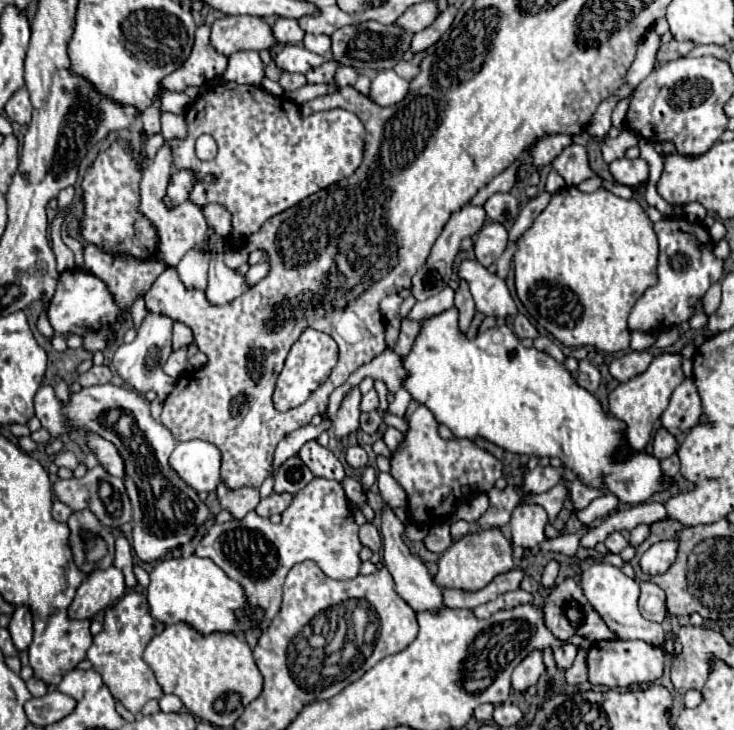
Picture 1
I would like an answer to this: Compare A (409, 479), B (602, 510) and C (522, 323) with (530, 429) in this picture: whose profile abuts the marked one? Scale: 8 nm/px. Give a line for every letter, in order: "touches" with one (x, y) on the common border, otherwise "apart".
A: touches (430, 412)
B: touches (616, 496)
C: touches (516, 333)

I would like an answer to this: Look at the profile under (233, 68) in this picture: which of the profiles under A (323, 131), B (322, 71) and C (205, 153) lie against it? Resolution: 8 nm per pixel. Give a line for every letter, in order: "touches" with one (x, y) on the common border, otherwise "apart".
A: touches (240, 83)
B: apart
C: apart

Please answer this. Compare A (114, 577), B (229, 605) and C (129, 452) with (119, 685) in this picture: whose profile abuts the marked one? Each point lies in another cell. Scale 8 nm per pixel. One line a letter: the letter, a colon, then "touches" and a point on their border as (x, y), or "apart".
A: touches (115, 602)
B: touches (151, 614)
C: apart

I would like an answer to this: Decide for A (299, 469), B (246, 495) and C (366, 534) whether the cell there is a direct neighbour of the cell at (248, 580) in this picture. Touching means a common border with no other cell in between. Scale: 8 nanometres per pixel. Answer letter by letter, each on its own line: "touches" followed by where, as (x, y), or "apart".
A: touches (304, 487)
B: touches (244, 515)
C: touches (358, 537)

